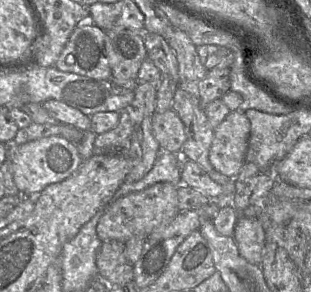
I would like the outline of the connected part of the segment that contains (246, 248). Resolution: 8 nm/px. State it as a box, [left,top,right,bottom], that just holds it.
[233,214,265,266]

